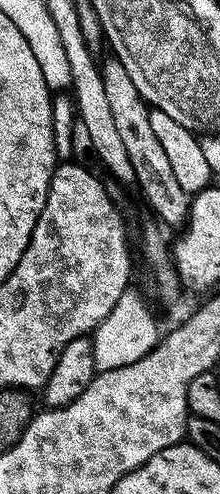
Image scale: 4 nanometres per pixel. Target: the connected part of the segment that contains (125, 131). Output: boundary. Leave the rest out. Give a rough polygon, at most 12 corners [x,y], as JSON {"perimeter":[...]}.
{"perimeter":[[118,59],[101,64],[104,93],[134,183],[167,228],[191,196],[176,182],[151,108]]}

